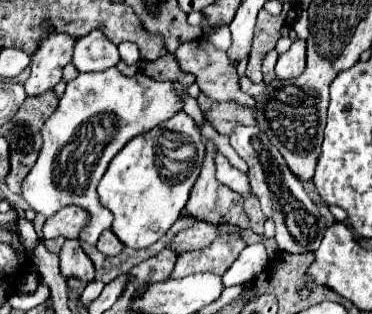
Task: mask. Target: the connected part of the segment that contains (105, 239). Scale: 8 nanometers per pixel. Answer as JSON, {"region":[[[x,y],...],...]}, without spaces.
{"region":[[[108,229],[108,231],[104,231],[102,235],[100,235],[100,245],[98,248],[103,248],[104,255],[118,255],[122,249],[124,249],[124,245],[120,243],[120,239],[116,239],[116,235]]]}

